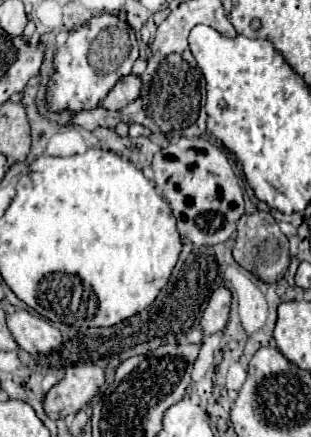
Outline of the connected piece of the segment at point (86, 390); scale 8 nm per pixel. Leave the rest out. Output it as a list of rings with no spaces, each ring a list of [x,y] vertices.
[[[74,364],[64,378],[46,392],[44,412],[48,418],[64,418],[82,410],[104,384],[104,370],[94,364]]]

